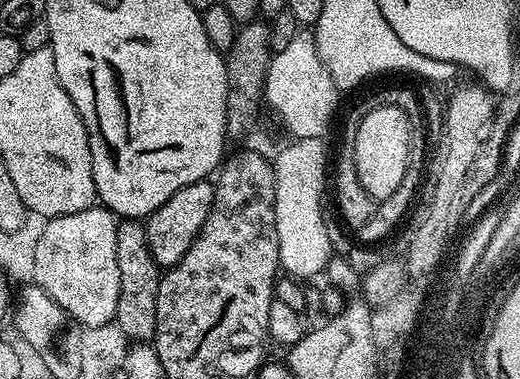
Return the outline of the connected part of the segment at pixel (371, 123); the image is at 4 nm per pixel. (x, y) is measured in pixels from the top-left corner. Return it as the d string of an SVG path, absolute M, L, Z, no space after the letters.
M392 105L383 107L371 106L370 112L358 123L354 131L352 142L354 144L354 164L356 173L360 177L360 185L371 195L375 201L389 197L404 181L404 173L410 164L410 153L415 128L408 121L408 113L404 109L396 109Z

